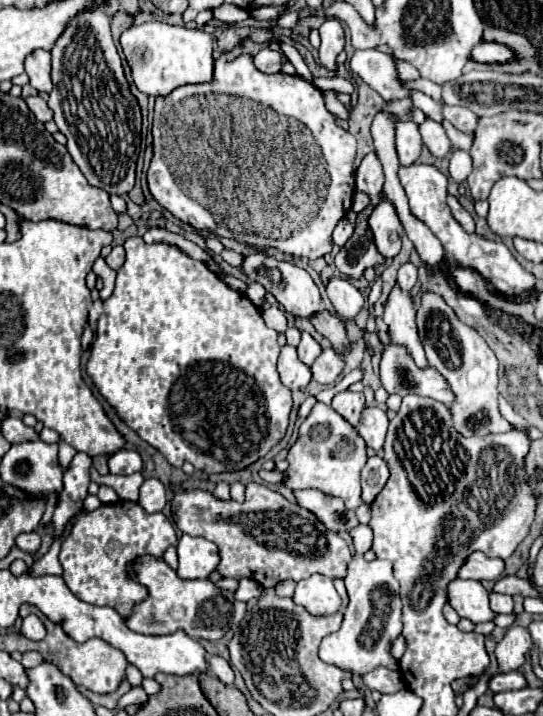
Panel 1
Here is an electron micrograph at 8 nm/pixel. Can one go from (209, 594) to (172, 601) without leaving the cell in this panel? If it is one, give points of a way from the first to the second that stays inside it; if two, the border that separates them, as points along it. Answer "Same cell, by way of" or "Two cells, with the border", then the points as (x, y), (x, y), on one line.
Same cell, by way of (190, 588)

